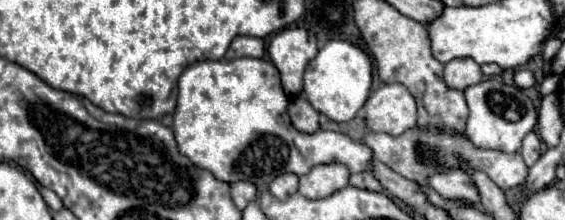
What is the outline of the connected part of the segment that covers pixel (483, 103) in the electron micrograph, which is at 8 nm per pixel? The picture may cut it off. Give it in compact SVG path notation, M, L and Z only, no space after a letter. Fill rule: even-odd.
M499 78L483 80L465 90L465 100L469 106L469 120L467 120L467 136L475 142L477 148L491 148L501 152L517 152L525 134L529 134L537 124L537 110L533 102L511 84L505 84Z

